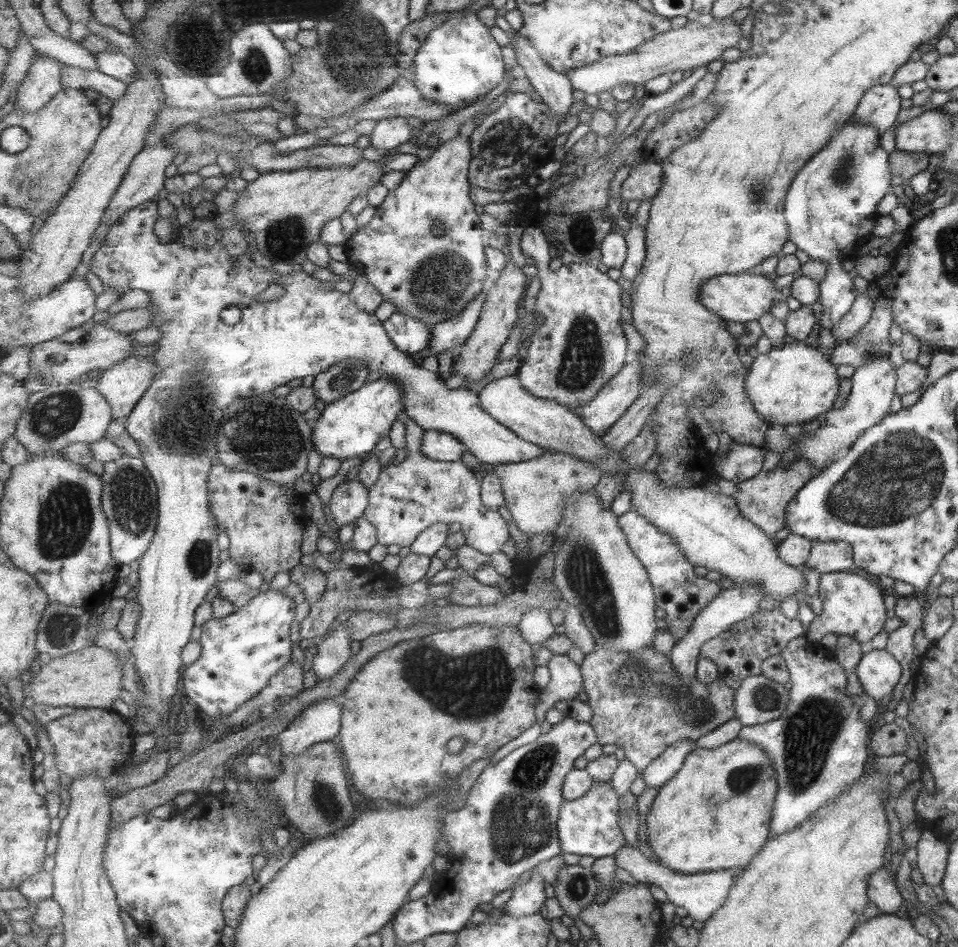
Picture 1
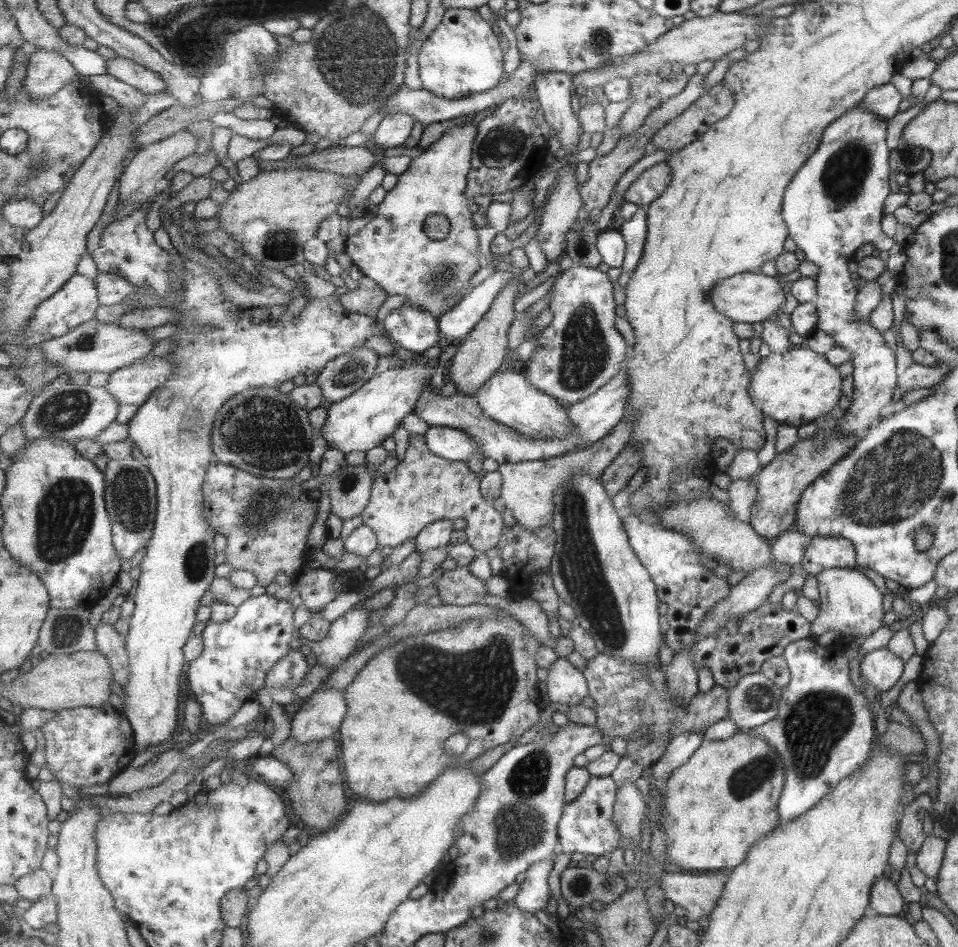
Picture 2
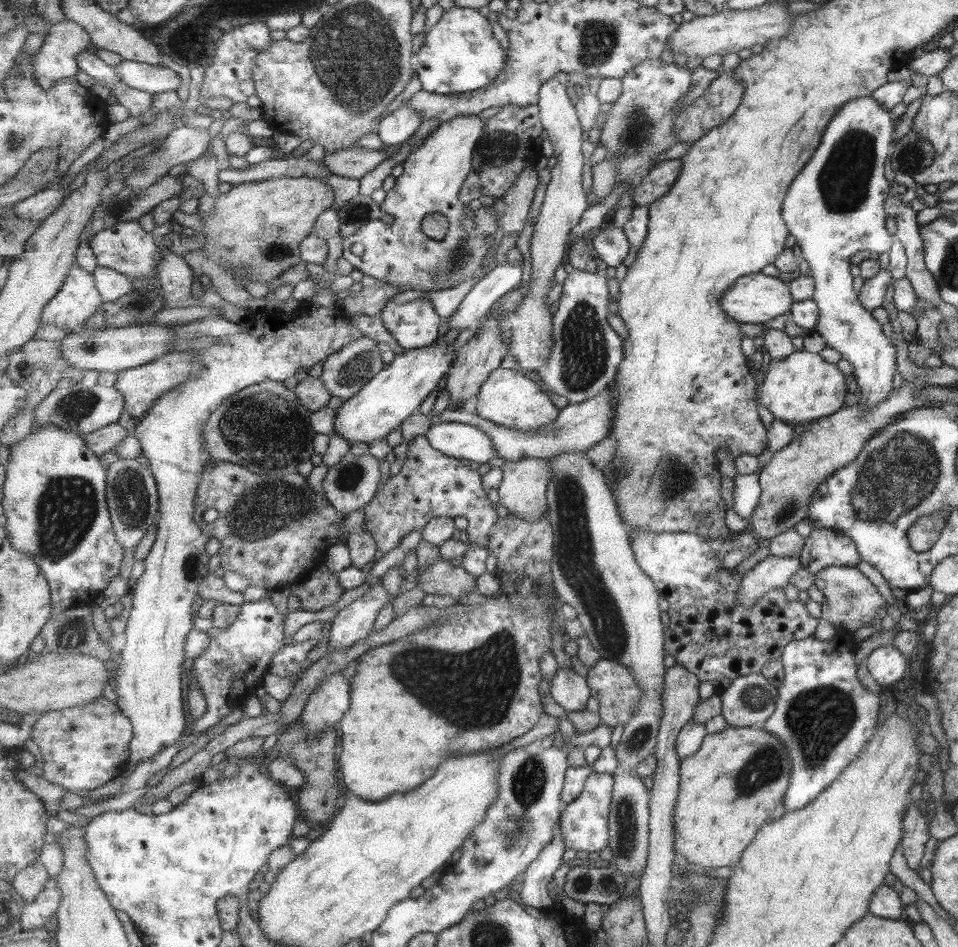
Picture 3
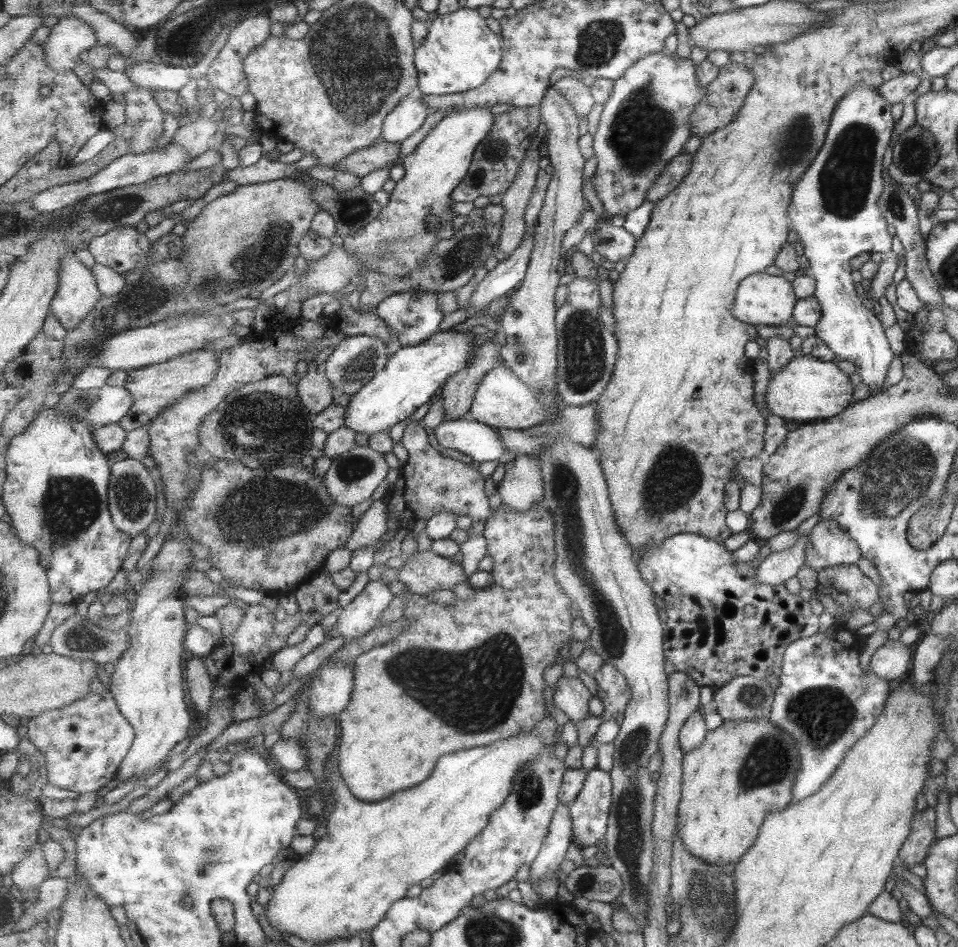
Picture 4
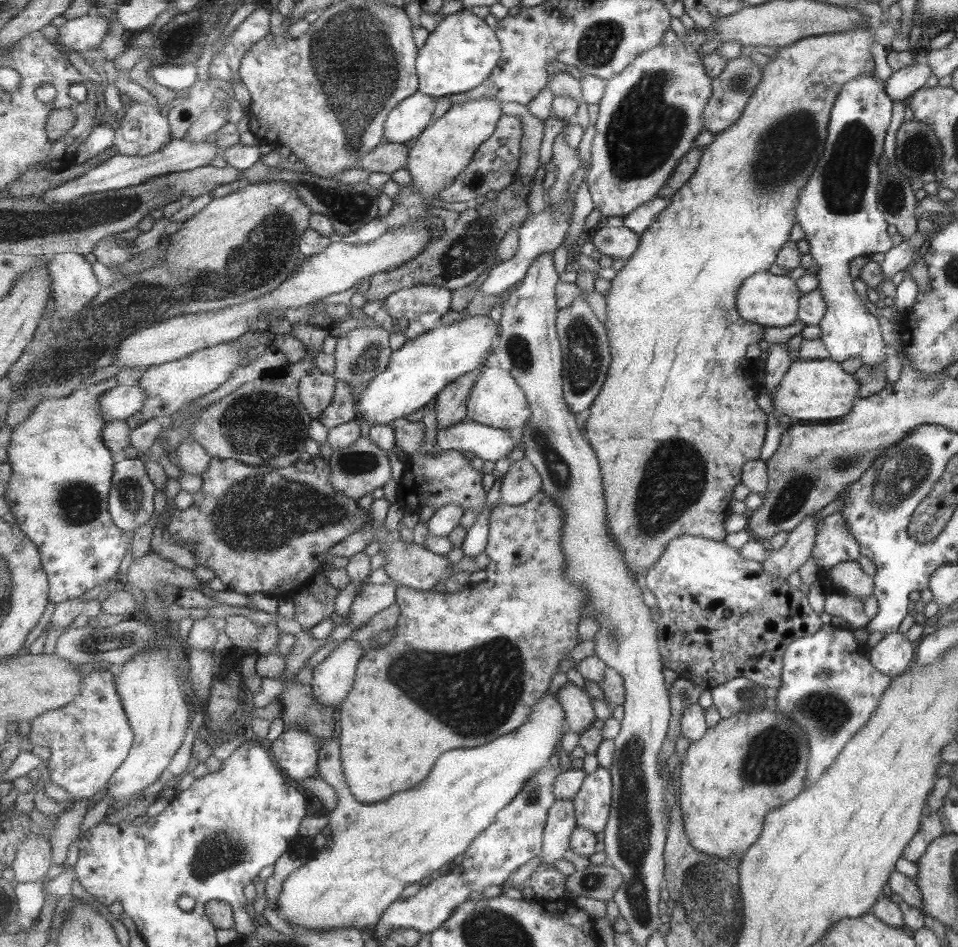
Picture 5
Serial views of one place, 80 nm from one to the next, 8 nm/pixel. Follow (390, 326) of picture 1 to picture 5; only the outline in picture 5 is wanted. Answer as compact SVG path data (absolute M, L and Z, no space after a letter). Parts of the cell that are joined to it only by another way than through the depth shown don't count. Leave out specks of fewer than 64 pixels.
M418 285L391 294L382 303L390 317L396 320L407 318L408 326L399 337L411 341L427 335L440 326L442 317L451 313L453 292L435 285Z

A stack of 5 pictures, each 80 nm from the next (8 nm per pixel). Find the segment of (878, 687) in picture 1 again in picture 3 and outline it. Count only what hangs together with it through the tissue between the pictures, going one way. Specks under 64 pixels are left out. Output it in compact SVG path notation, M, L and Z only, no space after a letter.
M892 644L868 650L864 655L871 678L881 687L893 685L893 682L897 682L903 676L905 670L903 657L905 656L902 656Z

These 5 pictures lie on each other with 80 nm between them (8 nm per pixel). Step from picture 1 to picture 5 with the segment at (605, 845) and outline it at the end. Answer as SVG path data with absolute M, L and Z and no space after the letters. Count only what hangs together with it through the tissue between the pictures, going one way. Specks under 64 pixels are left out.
M598 769L586 776L585 782L574 799L578 825L599 834L604 832L614 802L614 782L609 769Z

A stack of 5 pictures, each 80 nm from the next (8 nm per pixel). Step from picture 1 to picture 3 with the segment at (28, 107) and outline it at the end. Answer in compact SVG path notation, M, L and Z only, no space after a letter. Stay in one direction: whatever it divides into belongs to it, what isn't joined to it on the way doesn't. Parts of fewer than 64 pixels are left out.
M65 19L53 24L47 39L33 57L34 77L39 86L51 90L56 82L77 76L77 55L93 43L90 34L76 22Z

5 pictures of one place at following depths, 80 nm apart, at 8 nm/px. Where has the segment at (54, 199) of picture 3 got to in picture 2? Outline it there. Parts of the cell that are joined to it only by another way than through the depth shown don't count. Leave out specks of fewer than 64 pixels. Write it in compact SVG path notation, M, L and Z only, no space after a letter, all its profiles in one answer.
M21 198L5 203L1 211L9 224L33 230L43 220L43 210L41 207L42 203L39 203L39 201Z

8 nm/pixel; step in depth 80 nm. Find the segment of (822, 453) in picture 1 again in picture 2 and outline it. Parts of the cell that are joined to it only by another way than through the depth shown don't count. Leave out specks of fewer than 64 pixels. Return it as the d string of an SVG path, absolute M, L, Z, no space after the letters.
M858 104L845 115L834 120L822 134L817 151L811 155L798 170L794 178L790 180L782 196L782 219L790 228L791 240L797 249L803 252L805 261L809 261L817 267L818 274L814 280L817 286L817 295L812 302L817 309L817 329L831 336L837 347L848 350L852 358L850 363L853 370L852 378L853 396L847 408L836 415L839 429L848 434L860 435L861 432L876 425L879 422L879 410L883 406L889 406L893 388L895 388L895 359L891 350L883 344L883 338L877 334L877 329L871 326L869 321L855 319L855 286L851 276L847 274L847 254L853 254L862 244L871 244L874 253L888 251L894 244L892 238L883 236L879 230L879 220L883 216L881 206L885 196L889 194L889 167L887 156L890 156L885 146L885 122L882 117L875 116L866 108L865 104Z

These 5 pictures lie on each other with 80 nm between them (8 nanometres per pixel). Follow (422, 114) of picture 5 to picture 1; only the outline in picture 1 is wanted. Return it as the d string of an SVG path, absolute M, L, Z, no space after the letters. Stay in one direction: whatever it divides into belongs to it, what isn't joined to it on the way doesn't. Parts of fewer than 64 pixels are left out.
M407 117L388 118L378 121L371 133L370 144L377 150L393 151L401 144L410 142L414 128Z

